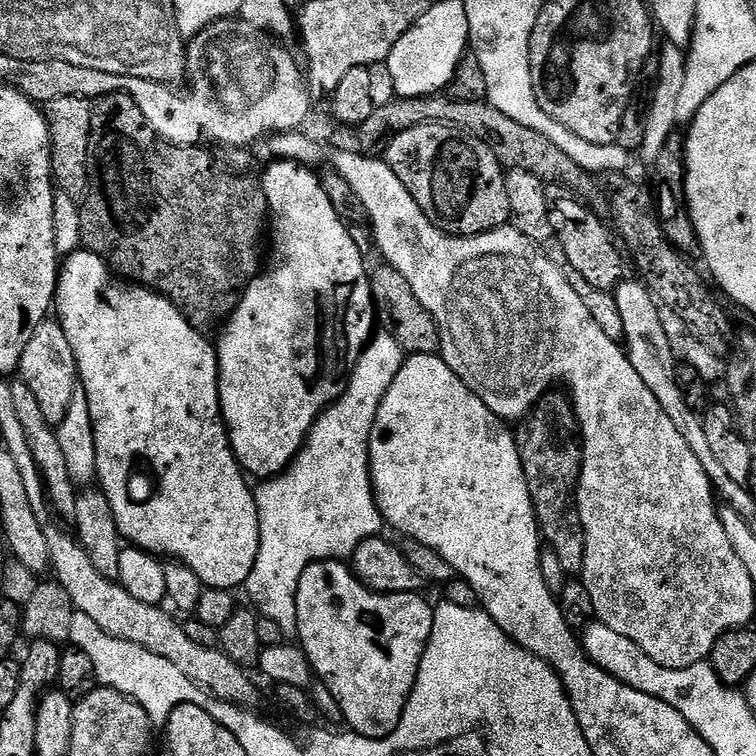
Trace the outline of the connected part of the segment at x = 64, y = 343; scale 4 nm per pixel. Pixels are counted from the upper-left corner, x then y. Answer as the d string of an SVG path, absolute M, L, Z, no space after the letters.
M59 319L43 320L38 330L34 330L26 350L22 350L18 376L26 382L26 386L30 386L34 398L38 398L38 407L42 409L46 422L53 426L60 424L62 418L66 418L66 406L70 406L70 398L74 398L74 390L78 386L78 373L74 350L70 350L66 330L62 330Z

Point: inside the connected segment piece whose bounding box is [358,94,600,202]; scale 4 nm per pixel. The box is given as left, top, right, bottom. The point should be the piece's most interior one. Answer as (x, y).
(515, 146)

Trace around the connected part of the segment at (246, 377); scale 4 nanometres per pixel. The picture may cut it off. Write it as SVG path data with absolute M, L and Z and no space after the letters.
M279 158L271 161L273 164L264 172L262 187L268 199L268 210L270 213L270 244L272 240L272 257L267 257L266 267L259 276L253 277L244 289L244 297L240 299L240 305L233 310L219 333L220 341L215 341L216 361L220 364L220 413L224 415L224 427L228 430L228 441L236 455L236 461L249 477L263 482L271 480L272 477L280 475L292 459L300 453L300 447L308 437L308 431L314 426L324 409L329 408L341 394L346 390L348 379L356 369L356 363L364 350L364 345L372 339L374 327L378 320L378 309L372 298L372 281L369 269L364 269L364 256L356 245L354 237L348 233L349 225L330 206L330 198L326 198L326 190L322 190L320 176L311 167L298 164L294 160L281 160Z

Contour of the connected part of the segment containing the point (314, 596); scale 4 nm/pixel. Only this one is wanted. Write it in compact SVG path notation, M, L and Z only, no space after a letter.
M319 560L306 566L296 591L296 635L299 647L304 649L308 665L315 679L328 687L336 699L349 729L371 740L386 738L396 729L406 702L414 690L422 654L434 630L434 608L423 600L420 592L386 594L372 592L353 574L347 563L338 560Z

